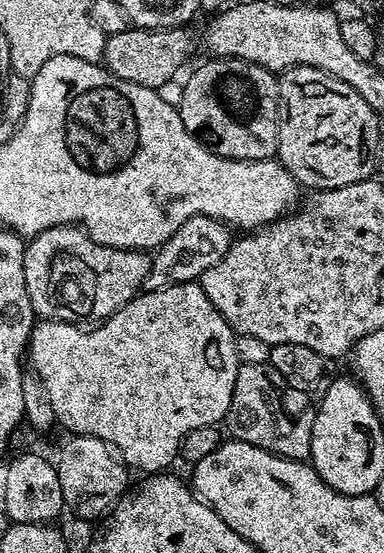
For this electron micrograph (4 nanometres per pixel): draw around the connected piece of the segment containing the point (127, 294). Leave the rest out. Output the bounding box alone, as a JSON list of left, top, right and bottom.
[23,225,151,323]

